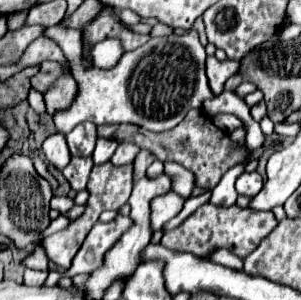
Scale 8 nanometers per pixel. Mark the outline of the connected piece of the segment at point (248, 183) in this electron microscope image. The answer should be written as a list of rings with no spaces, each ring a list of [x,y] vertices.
[[[258,171],[242,173],[236,181],[236,189],[240,195],[256,195],[262,189],[262,183],[264,183],[264,179]]]

